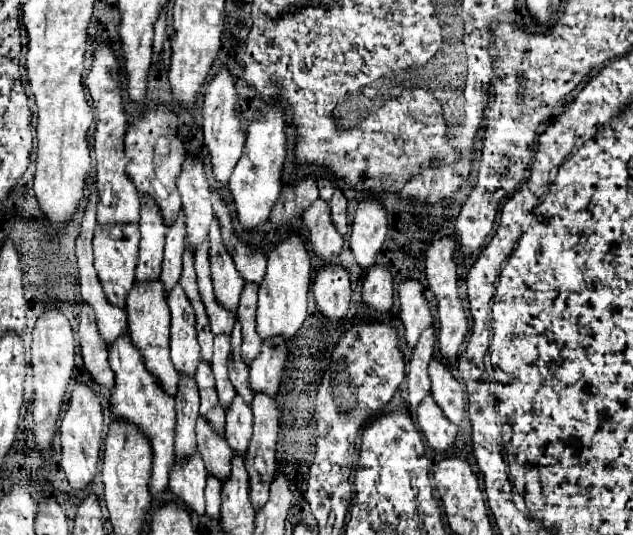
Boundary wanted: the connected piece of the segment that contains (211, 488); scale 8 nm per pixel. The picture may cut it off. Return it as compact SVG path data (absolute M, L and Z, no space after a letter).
M208 474L208 480L206 480L206 514L210 518L216 518L220 514L220 480L214 476Z

